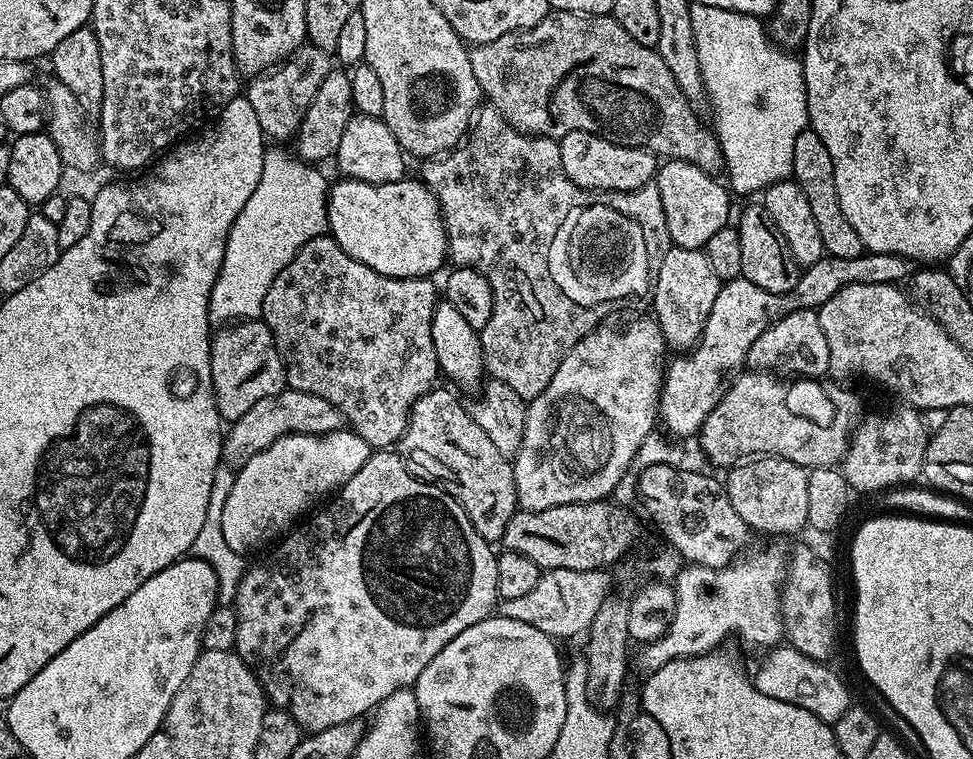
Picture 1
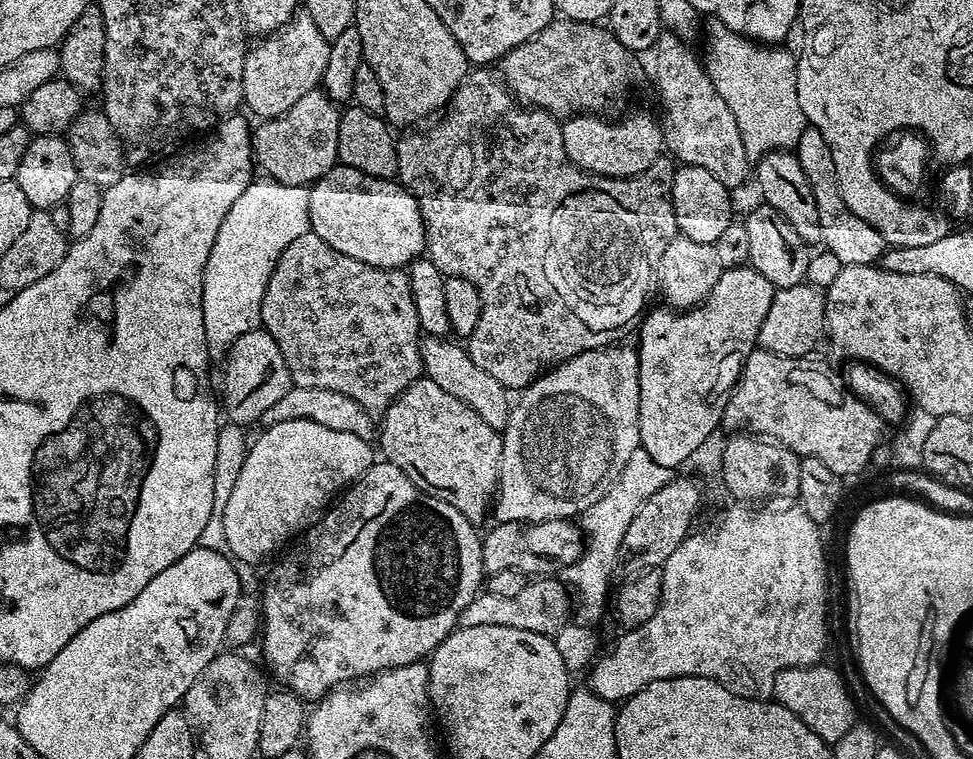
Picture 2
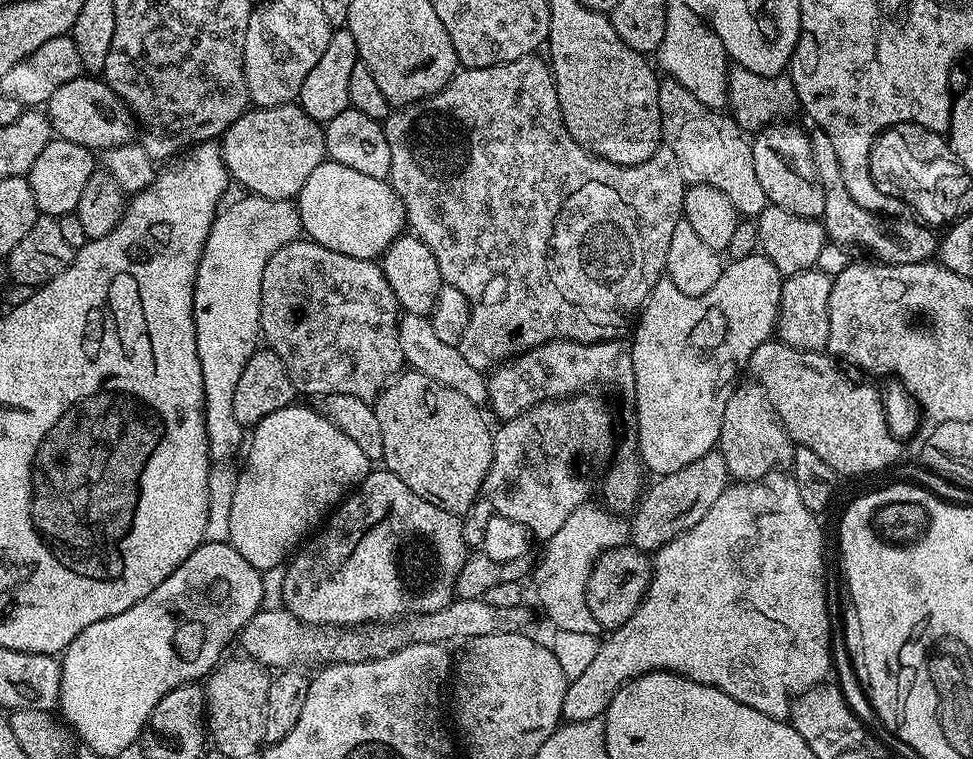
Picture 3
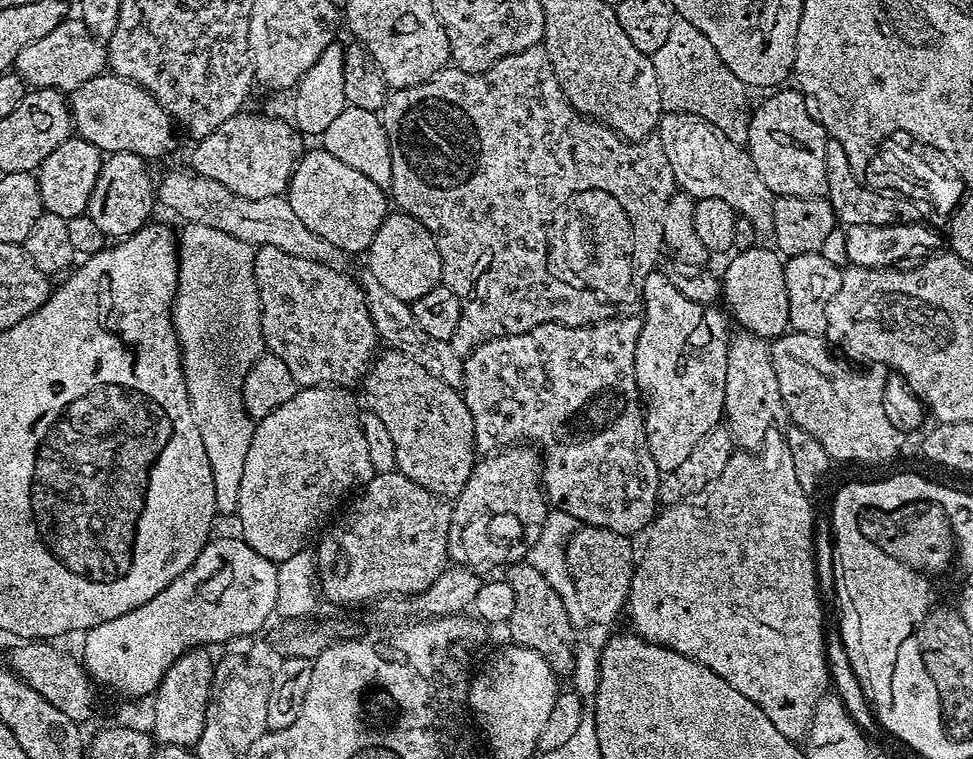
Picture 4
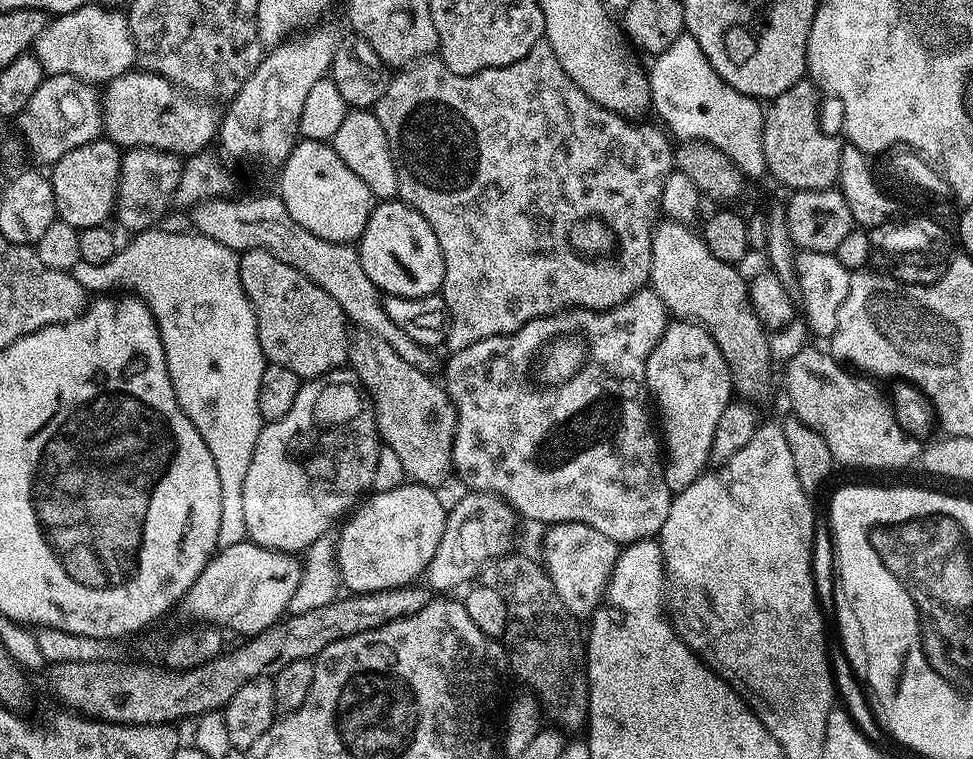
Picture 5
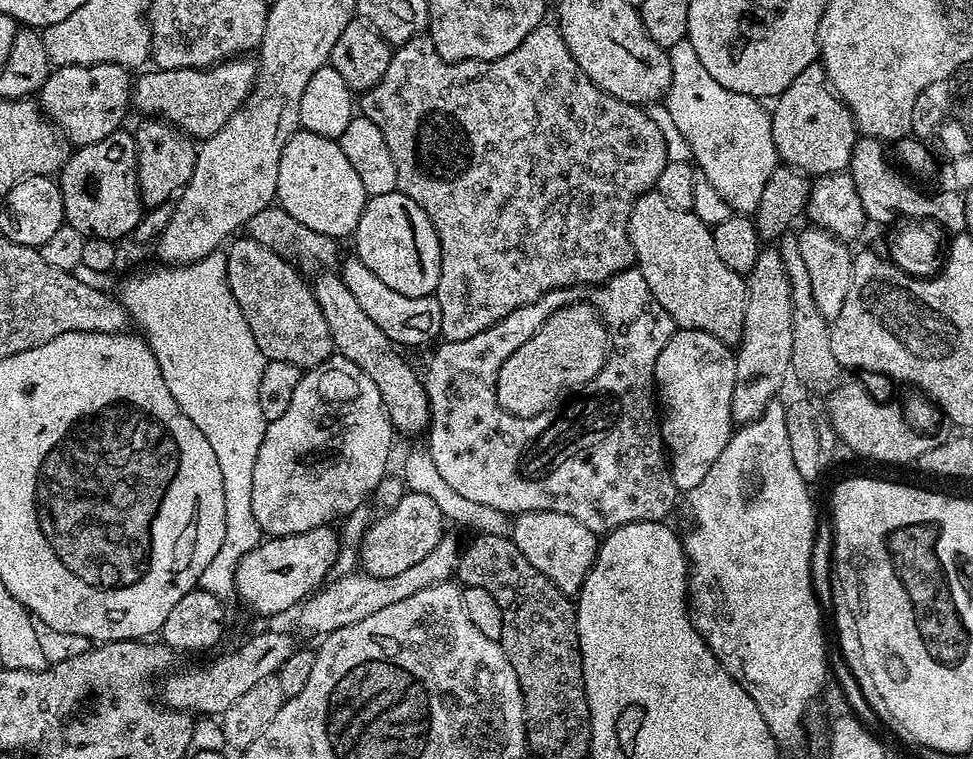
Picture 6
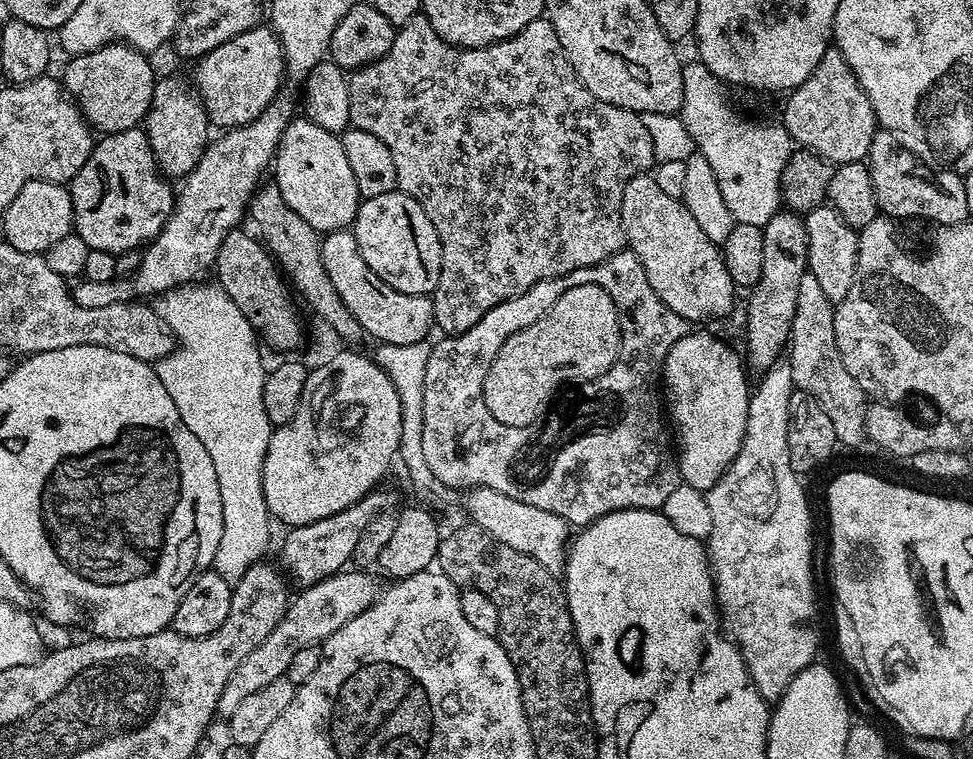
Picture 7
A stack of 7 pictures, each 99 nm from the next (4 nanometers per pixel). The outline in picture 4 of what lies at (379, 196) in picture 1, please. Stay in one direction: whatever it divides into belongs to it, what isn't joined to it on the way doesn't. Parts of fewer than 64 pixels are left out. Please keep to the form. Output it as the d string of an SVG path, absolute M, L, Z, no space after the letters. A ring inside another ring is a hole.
M316 146L313 152L312 149L305 151L300 157L286 195L294 214L298 214L298 218L318 234L318 238L326 238L326 242L344 254L367 253L374 242L374 234L378 234L378 226L382 226L390 211L385 189L370 182L366 174L358 174L358 170L346 166L346 162L338 162L338 158L323 146Z

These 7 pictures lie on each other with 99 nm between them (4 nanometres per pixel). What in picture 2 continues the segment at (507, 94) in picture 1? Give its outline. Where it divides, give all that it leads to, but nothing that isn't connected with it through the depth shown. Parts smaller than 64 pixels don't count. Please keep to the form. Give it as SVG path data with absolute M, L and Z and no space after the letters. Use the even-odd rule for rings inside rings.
M556 18L534 39L507 52L498 62L498 75L521 104L541 108L557 118L612 114L640 80L640 64L636 60L637 53L622 46L607 27Z

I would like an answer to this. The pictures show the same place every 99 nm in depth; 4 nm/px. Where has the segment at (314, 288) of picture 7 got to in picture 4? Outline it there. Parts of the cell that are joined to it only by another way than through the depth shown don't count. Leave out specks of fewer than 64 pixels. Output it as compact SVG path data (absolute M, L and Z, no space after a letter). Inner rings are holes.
M391 350L381 351L373 360L367 384L367 407L394 442L398 471L435 496L459 496L478 459L476 427L463 395L422 370L418 362Z

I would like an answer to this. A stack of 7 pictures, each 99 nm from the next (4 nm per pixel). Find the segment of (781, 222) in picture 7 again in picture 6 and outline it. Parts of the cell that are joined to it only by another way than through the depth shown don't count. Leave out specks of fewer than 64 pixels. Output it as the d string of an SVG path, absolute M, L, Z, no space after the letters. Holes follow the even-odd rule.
M772 246L761 247L752 271L747 273L748 302L746 304L746 322L742 338L735 349L736 369L734 370L734 394L730 396L730 414L733 425L754 422L766 410L766 406L777 395L776 391L790 376L792 366L792 299L790 282L786 278L786 266L782 266L779 251Z

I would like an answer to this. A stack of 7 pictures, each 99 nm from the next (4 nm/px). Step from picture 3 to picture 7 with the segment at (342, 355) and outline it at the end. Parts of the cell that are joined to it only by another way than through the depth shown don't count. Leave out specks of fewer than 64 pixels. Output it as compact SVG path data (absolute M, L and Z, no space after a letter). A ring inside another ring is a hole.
M237 230L226 234L214 265L215 283L219 284L226 294L230 294L234 306L238 306L242 314L246 314L252 328L265 345L268 343L270 347L284 352L280 354L295 353L292 351L299 344L305 343L306 324L304 328L303 322L300 321L300 312L292 301L293 293L282 279L282 272L276 261L272 259L271 253L263 243L249 232Z

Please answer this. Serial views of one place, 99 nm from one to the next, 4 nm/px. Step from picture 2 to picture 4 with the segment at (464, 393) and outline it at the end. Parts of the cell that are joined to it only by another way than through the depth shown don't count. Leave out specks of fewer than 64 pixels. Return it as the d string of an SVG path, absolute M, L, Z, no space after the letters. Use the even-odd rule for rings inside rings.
M369 279L367 283L363 285L363 289L368 301L368 313L376 327L377 337L383 343L385 340L388 343L385 345L391 351L401 352L406 358L418 362L418 366L422 366L422 370L434 374L434 378L446 382L446 386L459 389L464 383L464 362L461 356L454 354L451 343L438 338L430 338L430 334L426 334L419 328L412 318L412 306L409 301L394 298L394 294L390 294L390 290L386 290L374 279Z

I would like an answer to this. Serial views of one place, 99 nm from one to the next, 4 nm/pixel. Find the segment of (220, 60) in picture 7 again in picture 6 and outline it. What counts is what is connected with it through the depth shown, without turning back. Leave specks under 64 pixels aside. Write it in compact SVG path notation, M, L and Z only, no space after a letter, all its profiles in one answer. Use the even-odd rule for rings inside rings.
M237 58L235 60L224 60L220 64L215 64L212 68L162 68L151 70L145 76L136 76L132 89L131 103L148 118L159 118L172 125L173 128L180 129L185 136L195 138L203 142L208 137L218 134L222 126L242 106L242 102L252 92L252 85L256 82L257 61L252 58Z

